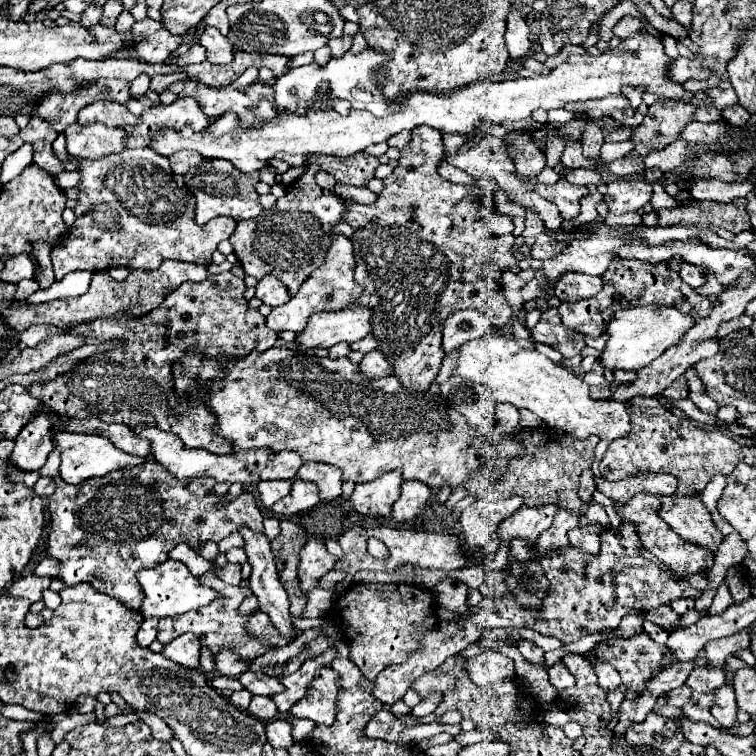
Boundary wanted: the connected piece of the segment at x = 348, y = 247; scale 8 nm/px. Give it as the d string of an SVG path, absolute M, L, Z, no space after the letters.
M332 233L332 243L328 253L324 255L324 263L312 271L312 275L302 283L298 293L284 305L272 309L272 313L266 317L266 325L274 329L276 333L288 329L294 333L300 333L312 313L322 311L340 311L350 307L356 297L360 295L362 287L354 281L354 253L352 253L352 241L340 233Z

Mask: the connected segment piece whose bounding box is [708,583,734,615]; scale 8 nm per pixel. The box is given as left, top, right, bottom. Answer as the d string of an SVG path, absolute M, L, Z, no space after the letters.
M722 583L722 585L718 587L718 593L716 593L716 597L714 597L714 601L712 601L708 613L710 613L710 615L718 615L718 613L726 611L726 607L732 605L732 603L734 603L734 599L732 599L732 595L730 595L726 583Z

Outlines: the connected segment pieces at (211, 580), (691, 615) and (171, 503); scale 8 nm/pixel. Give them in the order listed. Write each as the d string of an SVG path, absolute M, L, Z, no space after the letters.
M206 573L206 575L198 577L198 579L200 579L200 583L208 583L210 587L214 587L216 591L220 591L220 593L224 595L224 599L216 599L216 601L212 601L212 603L206 605L206 607L200 607L200 609L196 609L196 611L188 611L188 613L178 615L178 617L164 617L164 619L160 619L158 641L170 643L170 641L176 639L178 635L192 631L196 637L200 637L202 647L212 647L214 653L218 651L218 647L230 643L230 645L234 645L234 647L240 651L240 655L242 655L244 659L248 659L248 661L264 655L264 653L268 651L268 647L262 645L258 639L248 637L248 633L246 633L248 617L240 617L240 615L238 615L238 607L240 607L240 603L250 595L250 589L248 589L248 587L232 587L232 585L220 581L220 579L218 579L216 575L212 575L212 573Z
M689 610L688 612L686 612L685 614L679 617L678 621L676 622L676 625L679 625L678 627L681 627L681 628L688 627L696 623L696 621L700 619L700 617L703 617L706 614L707 612L698 613L698 611L696 610Z
M52 452L49 454L45 465L39 470L40 476L44 477L44 473L52 473L52 475L48 475L50 478L55 478L56 481L56 491L50 495L50 501L48 501L48 511L50 511L50 531L48 531L48 541L46 541L46 551L48 551L48 555L50 557L54 557L54 559L58 559L60 561L60 565L64 565L66 561L70 561L70 559L80 559L82 561L82 581L84 583L90 583L96 591L100 591L100 593L104 593L104 595L110 595L110 597L116 597L120 603L124 603L128 609L132 609L132 611L140 611L140 603L142 603L142 599L144 599L144 593L140 591L140 585L138 585L138 579L136 579L136 571L140 571L140 569L150 569L150 567L156 567L158 563L162 563L162 561L166 561L168 559L168 553L178 545L178 543L186 543L190 549L200 549L200 545L202 543L206 543L206 541L216 541L216 543L220 543L224 537L228 537L230 533L234 533L234 531L240 531L240 527L248 527L248 529L252 529L252 531L256 531L256 533L264 533L264 527L262 527L262 513L260 513L260 509L258 509L258 505L256 505L256 501L254 501L254 495L252 493L248 493L248 491L244 491L242 495L238 495L236 499L232 499L232 501L228 501L228 503L224 503L222 507L218 507L220 503L222 503L222 499L224 497L220 497L220 495L216 495L214 493L214 479L208 479L208 477L204 477L204 479L176 479L168 469L164 469L164 467L160 467L160 463L156 463L156 461L146 461L146 463L142 463L140 467L126 467L124 471L110 471L108 475L104 475L104 477L96 477L96 479L86 479L84 483L80 483L80 485L68 485L68 483L64 483L62 479L60 479L59 475L59 467L58 467L58 475L56 475L56 471L54 471L54 467L52 467Z

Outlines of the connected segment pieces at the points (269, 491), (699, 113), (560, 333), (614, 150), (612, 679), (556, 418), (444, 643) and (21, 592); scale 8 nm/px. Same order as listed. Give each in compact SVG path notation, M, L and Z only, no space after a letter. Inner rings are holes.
M260 481L256 485L264 507L272 507L276 501L286 497L292 489L292 481Z
M700 107L693 115L693 120L697 122L715 122L722 118L721 113L714 108Z
M550 307L542 313L540 321L530 331L530 341L550 345L552 349L560 351L565 358L578 355L584 347L584 335L576 329L564 327L556 307Z
M629 141L605 142L600 150L600 157L604 162L611 162L628 154L634 148L634 144Z
M600 663L594 667L596 669L596 675L598 675L598 683L606 689L606 691L616 691L620 685L622 685L622 679L616 671L614 665L610 663Z
M488 333L480 339L472 339L460 345L456 351L458 361L452 375L460 375L474 383L486 385L498 403L512 403L518 409L528 409L536 413L548 427L576 439L598 435L600 442L595 448L595 462L591 469L595 479L602 477L599 465L608 446L614 439L624 437L630 431L626 403L590 399L588 385L578 375L570 373L562 365L552 363L536 349L524 349L516 339L508 335Z
M622 523L618 529L608 529L602 533L602 549L598 555L588 555L576 547L566 547L564 551L552 551L546 555L538 555L532 543L520 543L520 539L512 539L508 549L508 565L500 571L488 571L488 585L494 589L494 605L488 611L478 611L460 621L438 623L424 635L424 643L420 643L420 651L408 659L408 663L400 663L396 667L386 667L374 681L374 697L382 703L400 701L406 689L416 681L416 677L436 669L446 657L460 653L470 643L478 641L486 629L502 627L502 629L534 629L540 635L550 635L560 639L562 643L578 641L584 635L598 631L612 631L620 625L620 619L630 613L646 613L664 603L672 603L674 599L700 597L700 591L694 589L684 577L676 577L664 565L658 565L642 555L642 543L636 535L632 523ZM512 561L536 561L542 565L546 579L550 581L548 595L542 599L540 611L528 611L522 607L512 591L506 585L506 577Z
M26 575L26 577L20 577L16 579L10 587L8 587L8 593L14 595L14 597L26 597L30 599L32 603L34 601L40 601L42 599L42 591L50 587L50 577L36 577L36 575Z

